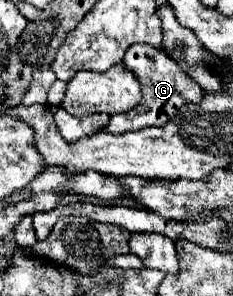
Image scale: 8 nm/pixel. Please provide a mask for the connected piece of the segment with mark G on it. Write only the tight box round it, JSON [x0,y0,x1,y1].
[105,45,203,133]

